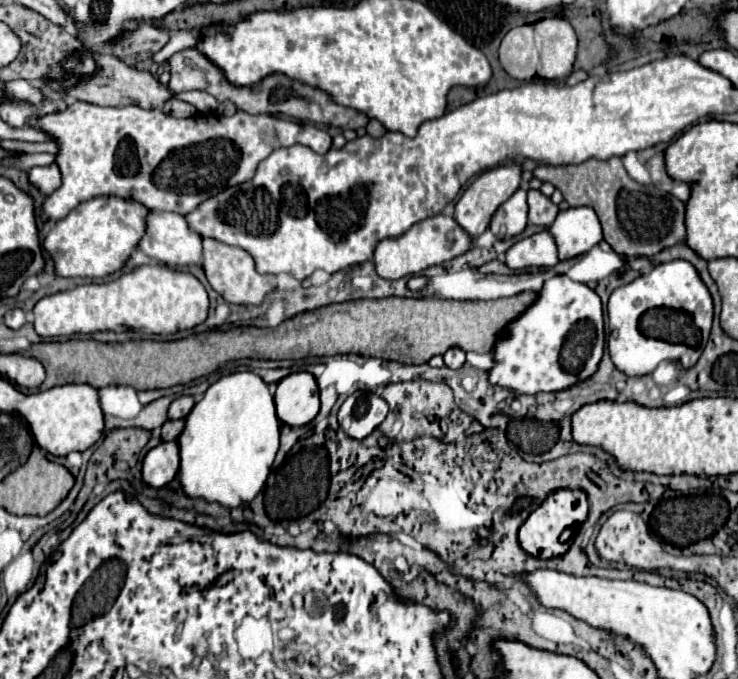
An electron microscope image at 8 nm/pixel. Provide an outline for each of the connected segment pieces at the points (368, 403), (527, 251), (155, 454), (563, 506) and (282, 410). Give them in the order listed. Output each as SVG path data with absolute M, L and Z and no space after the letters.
M354 392L338 410L340 428L354 440L364 440L388 414L388 404L376 392Z
M548 230L538 232L530 238L518 240L506 252L506 266L512 270L524 268L552 268L558 262L556 242Z
M160 442L152 448L142 462L142 480L152 488L162 488L170 480L174 480L178 472L178 444L176 442Z
M558 490L554 494L550 494L544 504L540 504L530 516L528 520L522 524L520 528L520 546L522 550L526 550L530 556L534 558L556 558L562 556L570 544L560 544L558 538L562 534L562 530L574 526L574 524L582 524L588 516L588 500L586 494L582 490Z
M294 372L278 382L276 414L288 426L306 426L320 410L318 384L310 372Z

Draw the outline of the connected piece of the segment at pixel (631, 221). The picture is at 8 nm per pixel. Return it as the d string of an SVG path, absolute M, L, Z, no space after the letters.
M610 158L610 160L586 160L578 166L536 166L532 170L532 174L542 180L542 182L550 182L554 184L554 188L558 188L564 196L564 200L570 206L590 206L596 210L598 220L602 224L604 230L604 240L610 244L610 248L626 258L650 258L656 256L658 252L676 246L680 242L686 240L686 202L678 200L676 196L672 196L670 192L658 190L656 186L642 186L636 180L632 180L628 176L628 172L622 166L620 158Z

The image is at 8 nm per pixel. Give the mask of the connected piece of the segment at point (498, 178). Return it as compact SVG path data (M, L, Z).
M508 162L504 166L496 166L492 170L482 172L460 196L460 200L454 206L454 220L462 226L462 230L472 238L472 244L476 244L476 240L482 236L482 232L486 232L486 228L490 226L492 214L500 208L500 204L504 204L520 186L520 164Z

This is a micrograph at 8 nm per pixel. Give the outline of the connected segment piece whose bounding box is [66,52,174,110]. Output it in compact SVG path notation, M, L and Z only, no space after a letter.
M100 52L96 60L100 64L100 72L92 78L82 80L76 88L66 92L68 100L74 98L74 100L98 104L98 106L140 106L144 110L156 110L174 98L174 92L168 90L168 86L164 86L154 74L136 70L128 66L126 62L120 62L120 58L112 58L110 52Z

